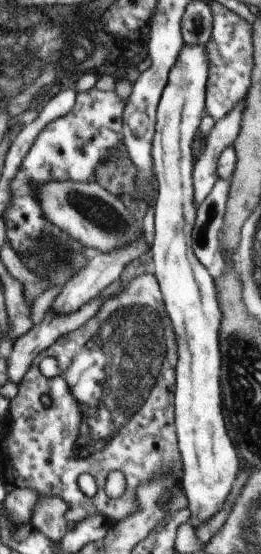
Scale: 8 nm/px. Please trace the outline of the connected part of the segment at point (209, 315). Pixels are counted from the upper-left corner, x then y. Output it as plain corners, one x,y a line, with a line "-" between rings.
204,44
183,45
178,58
166,78
157,108
154,133
150,148
155,198
154,237
148,248
153,260
153,272
165,301
165,309
170,317
177,336
177,364
175,366
174,384
174,428
180,457
182,458
182,476
178,480
181,492
187,499
189,510
188,523
195,528
217,514
225,503
230,488
237,478
239,460
225,432
225,422
221,416
221,398
219,398
219,366
221,359
217,348
217,330
219,330
219,306
215,302
213,278
207,269
197,261
191,251
191,228
195,224
195,200
191,188
191,168
194,168
191,156
192,144
203,116
203,94
207,80
208,58

